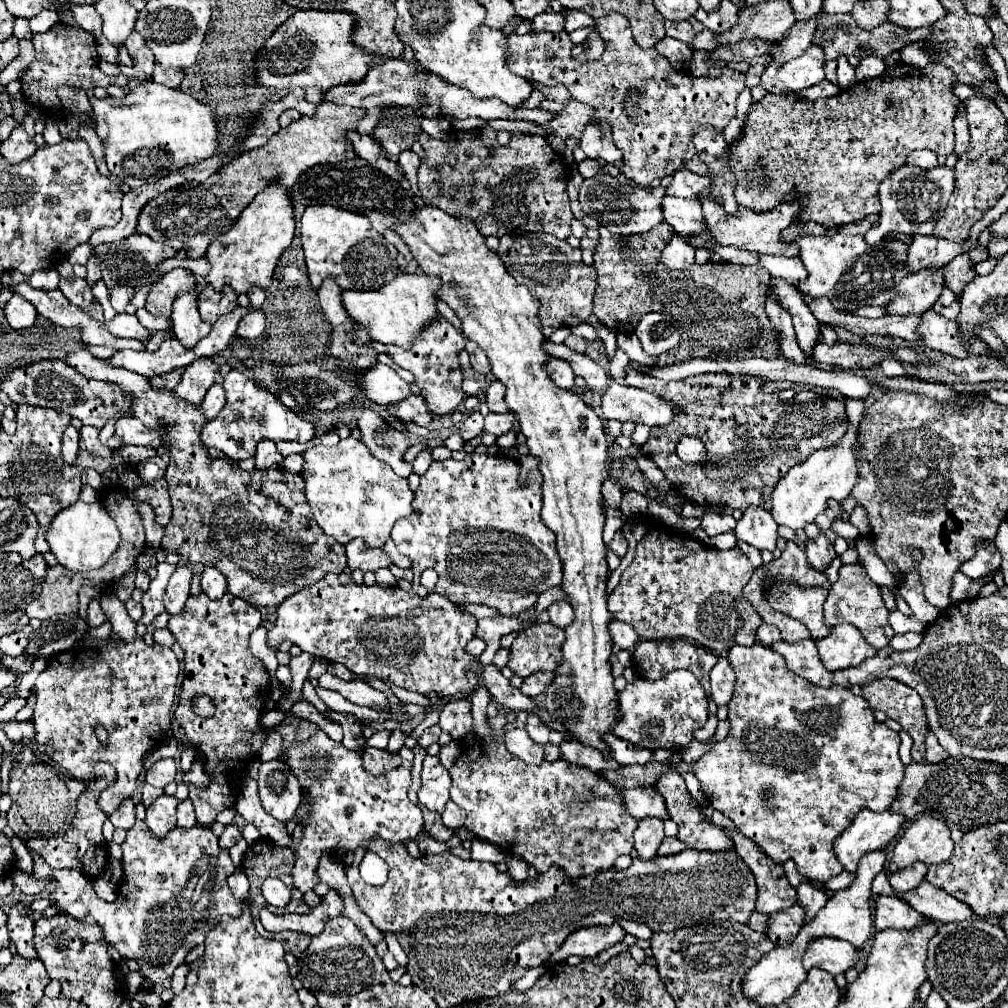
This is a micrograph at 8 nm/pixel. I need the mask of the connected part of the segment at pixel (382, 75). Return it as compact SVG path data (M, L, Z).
M402 58L386 60L384 64L378 66L378 72L374 72L374 68L370 68L366 78L360 84L334 86L334 88L326 90L326 94L322 94L322 96L326 102L366 110L366 118L362 118L362 122L358 122L358 134L370 134L372 128L378 124L382 110L390 104L406 106L412 110L422 110L422 106L416 104L422 96L426 96L428 102L438 102L442 108L442 116L454 116L454 118L472 118L474 116L474 118L482 118L482 120L528 120L528 122L536 122L536 124L544 124L550 118L556 118L554 112L546 112L542 108L536 108L536 110L516 108L514 110L512 106L506 106L498 98L484 98L484 100L474 98L470 92L466 92L458 86L450 86L448 82L440 80L438 76L434 76L430 72L418 72L418 66L414 62L404 62Z

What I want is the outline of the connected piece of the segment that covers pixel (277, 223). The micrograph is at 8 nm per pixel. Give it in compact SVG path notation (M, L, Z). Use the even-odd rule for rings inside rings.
M268 186L262 190L238 216L236 224L216 238L212 246L208 246L206 258L210 272L206 274L206 282L214 290L222 290L222 284L228 284L236 294L246 294L250 286L268 288L272 282L272 274L280 254L292 244L294 238L294 210L292 198L286 194L288 190L282 186Z

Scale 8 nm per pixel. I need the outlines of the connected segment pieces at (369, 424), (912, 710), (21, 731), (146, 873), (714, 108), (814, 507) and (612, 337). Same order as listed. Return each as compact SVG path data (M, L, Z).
M370 408L362 410L358 428L362 434L362 442L376 458L392 466L392 470L402 478L408 478L412 474L412 464L404 460L404 452L410 446L410 438L406 432L398 432L386 426L386 422L380 420L378 414Z
M880 678L862 686L862 696L874 710L882 710L888 714L888 718L900 722L902 730L906 730L914 740L914 762L924 762L924 738L928 732L928 722L918 692L898 680Z
M14 720L8 722L8 740L10 742L22 742L22 740L32 740L34 736L34 728L32 724L18 724Z
M136 820L128 830L124 850L124 882L120 884L118 896L112 904L103 906L91 882L74 868L56 870L56 888L50 892L48 900L58 906L64 914L78 920L84 916L94 916L104 932L104 938L114 946L120 956L134 958L140 964L140 972L154 986L170 980L174 970L184 962L186 954L206 940L206 934L218 924L222 916L238 916L246 910L246 902L234 898L226 878L234 874L236 866L228 850L218 846L218 838L210 828L174 828L164 840L146 826L146 822Z
M618 12L598 18L596 30L606 44L606 50L598 62L574 60L570 54L574 44L566 30L560 30L558 34L510 34L510 70L544 86L566 84L574 100L596 110L594 122L608 120L612 126L614 144L624 154L624 166L620 172L640 186L648 186L678 168L688 168L694 174L706 176L708 168L698 158L692 136L698 126L710 124L724 128L736 116L736 98L746 88L744 74L730 68L724 68L718 78L692 78L688 72L678 72L654 48L642 50L632 38L630 24Z
M846 400L846 412L850 416L850 426L842 442L828 450L816 450L804 464L790 468L790 472L776 484L772 492L772 508L770 508L770 514L776 520L776 524L788 526L792 530L804 528L808 522L814 522L814 518L826 510L828 500L842 502L854 490L858 482L858 472L856 472L858 460L856 460L854 442L858 436L858 422L864 412L864 402Z
M598 326L598 328L596 328L596 334L598 334L598 338L604 342L604 346L606 346L606 358L612 360L614 348L616 348L616 332L608 330L606 326Z

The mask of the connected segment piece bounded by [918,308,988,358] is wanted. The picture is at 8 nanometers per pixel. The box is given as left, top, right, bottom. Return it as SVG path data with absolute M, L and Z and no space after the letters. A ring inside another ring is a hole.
M932 308L926 314L922 314L918 334L922 334L924 346L928 346L932 350L946 352L956 358L966 358L970 354L978 356L988 350L988 344L984 344L982 340L978 340L978 342L974 340L972 350L966 350L966 346L960 338L958 324L954 320L946 320L942 314L936 314Z

